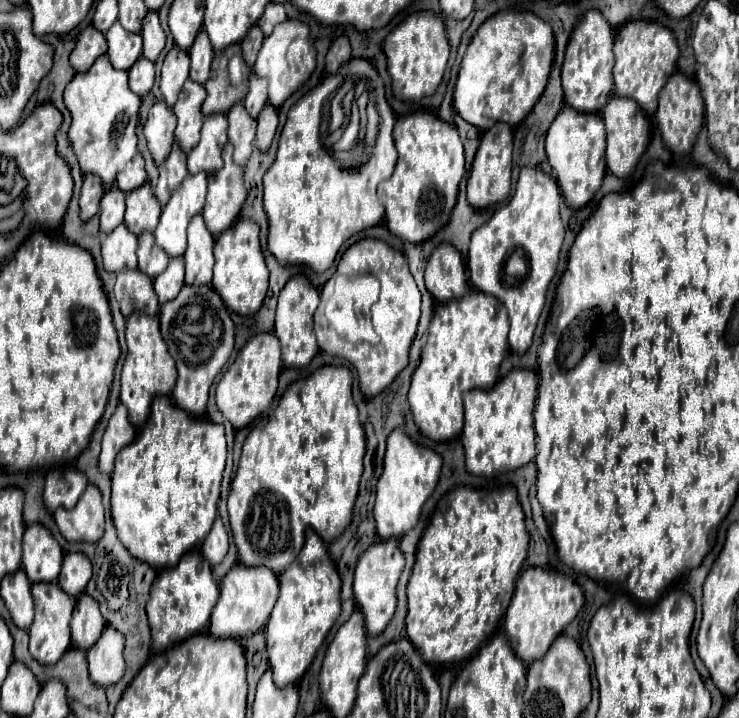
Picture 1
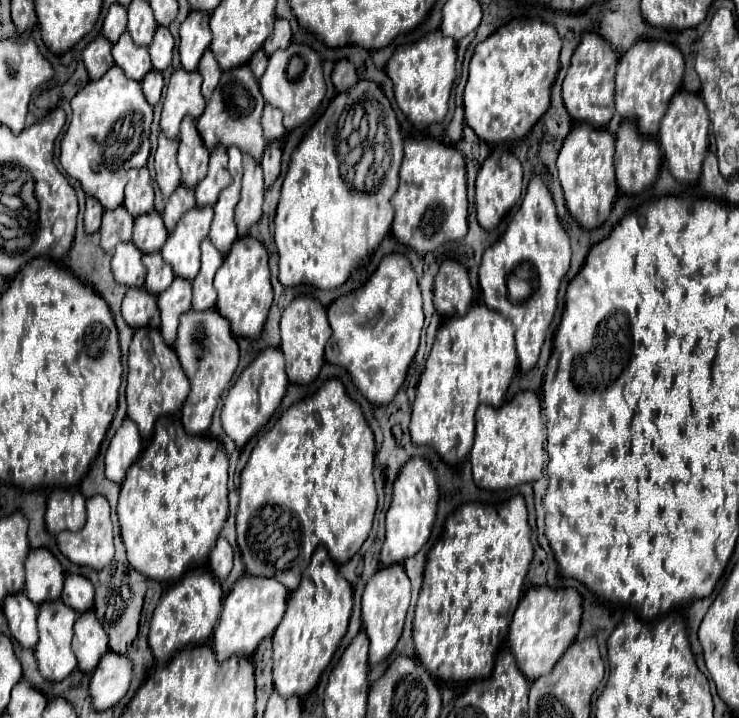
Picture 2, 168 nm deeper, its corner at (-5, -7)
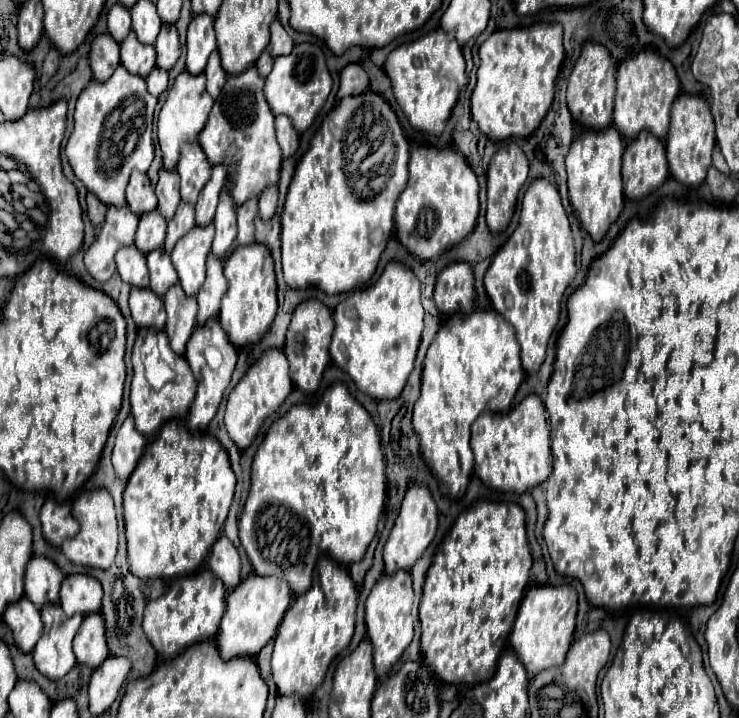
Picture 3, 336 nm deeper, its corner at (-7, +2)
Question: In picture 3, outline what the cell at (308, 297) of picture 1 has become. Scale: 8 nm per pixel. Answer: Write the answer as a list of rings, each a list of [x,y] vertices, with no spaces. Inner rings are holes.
[[[305,300],[293,310],[283,352],[291,364],[293,384],[307,394],[313,394],[319,388],[321,374],[323,374],[325,366],[329,364],[329,342],[333,336],[333,328],[335,328],[335,324],[333,324],[331,310],[319,300]]]

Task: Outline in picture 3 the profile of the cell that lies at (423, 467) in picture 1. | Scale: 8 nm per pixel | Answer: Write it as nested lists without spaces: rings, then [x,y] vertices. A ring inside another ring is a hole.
[[[409,484],[407,492],[405,492],[405,498],[401,502],[399,516],[395,520],[395,526],[389,534],[389,540],[387,540],[385,548],[383,548],[385,572],[393,574],[397,570],[411,570],[415,560],[431,544],[435,532],[437,532],[437,504],[431,496],[431,490],[425,484]]]

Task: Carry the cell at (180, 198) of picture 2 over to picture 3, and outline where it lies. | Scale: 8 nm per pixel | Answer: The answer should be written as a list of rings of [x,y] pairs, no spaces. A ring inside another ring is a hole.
[[[179,202],[179,210],[175,210],[175,218],[169,220],[167,226],[167,238],[165,238],[165,246],[163,250],[167,250],[167,254],[171,254],[175,242],[185,236],[191,228],[195,226],[195,206],[191,206],[189,202]]]

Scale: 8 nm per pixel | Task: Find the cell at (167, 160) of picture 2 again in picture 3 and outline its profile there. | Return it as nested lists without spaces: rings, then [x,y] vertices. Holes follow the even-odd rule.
[[[167,168],[159,170],[157,198],[159,198],[157,210],[161,212],[163,218],[169,220],[173,216],[177,204],[181,202],[181,196],[179,196],[179,174],[177,174],[177,170],[167,170]]]

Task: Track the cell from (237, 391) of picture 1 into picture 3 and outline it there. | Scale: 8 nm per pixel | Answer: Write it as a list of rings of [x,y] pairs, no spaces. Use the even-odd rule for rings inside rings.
[[[269,348],[261,354],[261,358],[245,372],[245,376],[237,382],[237,386],[231,390],[225,406],[225,428],[231,436],[231,440],[237,444],[239,450],[245,450],[253,438],[257,436],[263,420],[279,410],[283,400],[289,396],[293,384],[289,378],[289,366],[287,358],[279,348]]]

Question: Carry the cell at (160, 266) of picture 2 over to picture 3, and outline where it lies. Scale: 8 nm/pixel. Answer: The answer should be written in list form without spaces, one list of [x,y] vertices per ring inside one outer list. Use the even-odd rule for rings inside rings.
[[[153,250],[147,254],[147,266],[151,272],[151,290],[157,296],[163,296],[169,286],[177,282],[177,270],[171,264],[171,258],[165,250]]]

